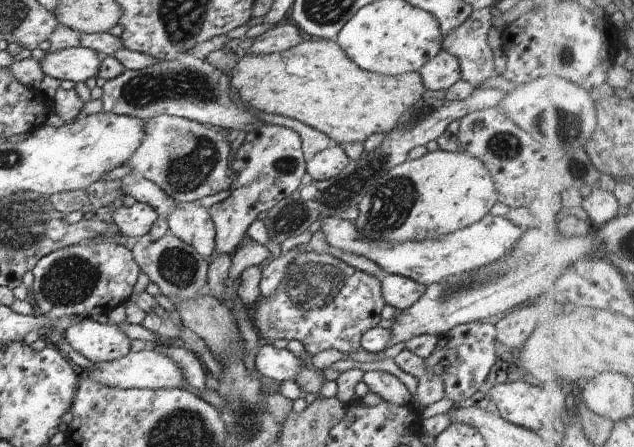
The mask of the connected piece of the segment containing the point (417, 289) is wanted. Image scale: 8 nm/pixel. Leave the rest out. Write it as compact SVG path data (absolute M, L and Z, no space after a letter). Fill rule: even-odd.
M389 275L382 282L382 290L385 303L403 311L419 302L427 288L407 277Z

